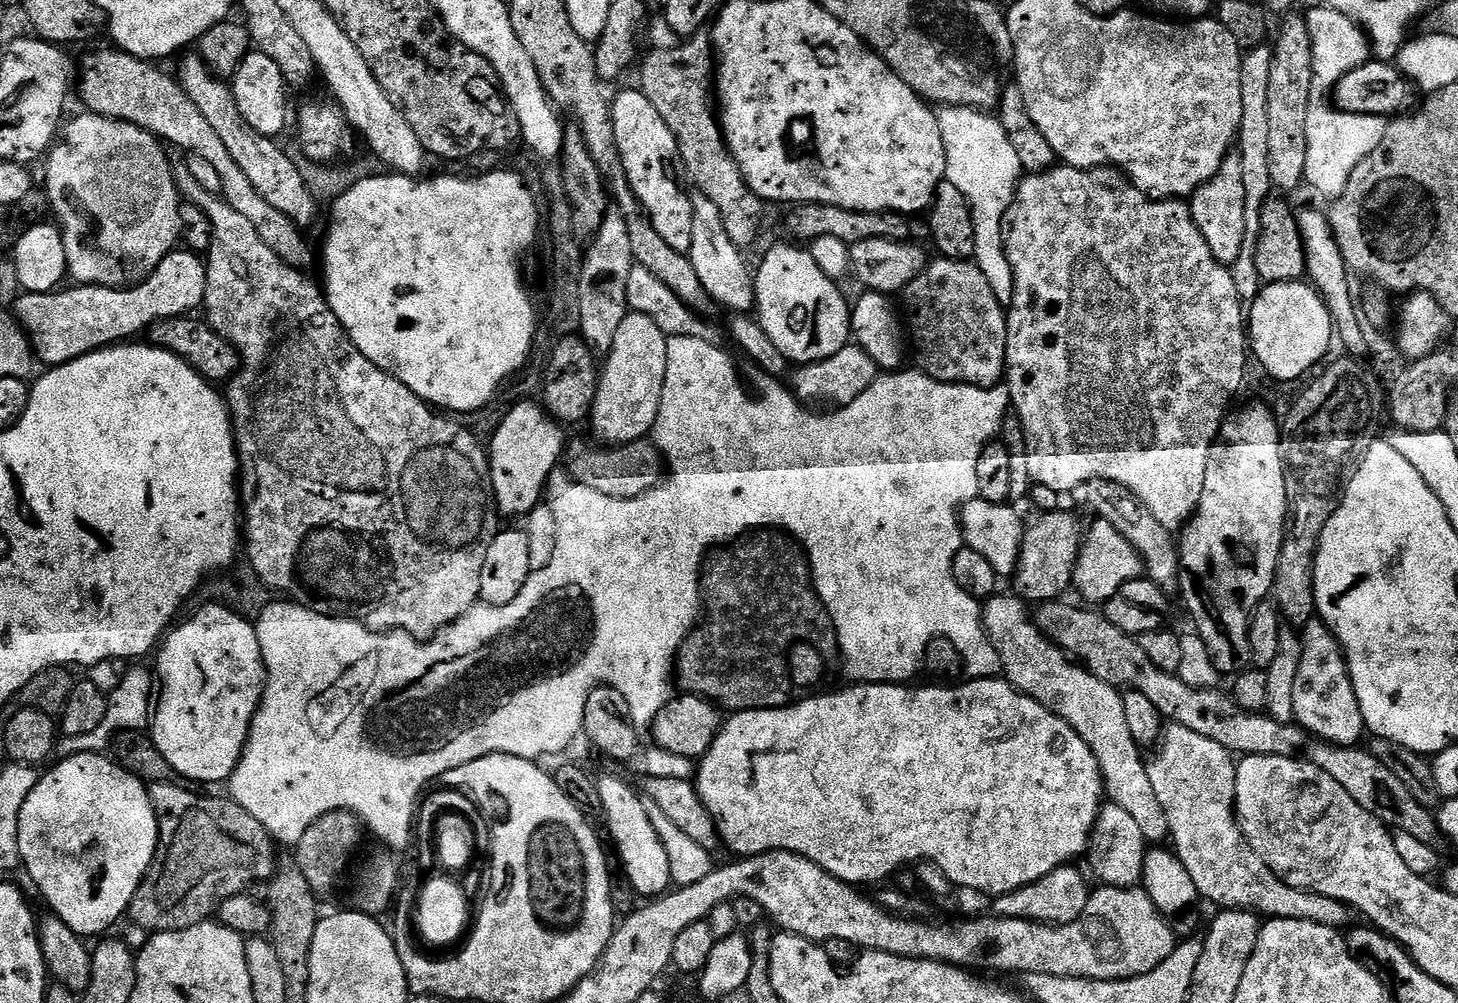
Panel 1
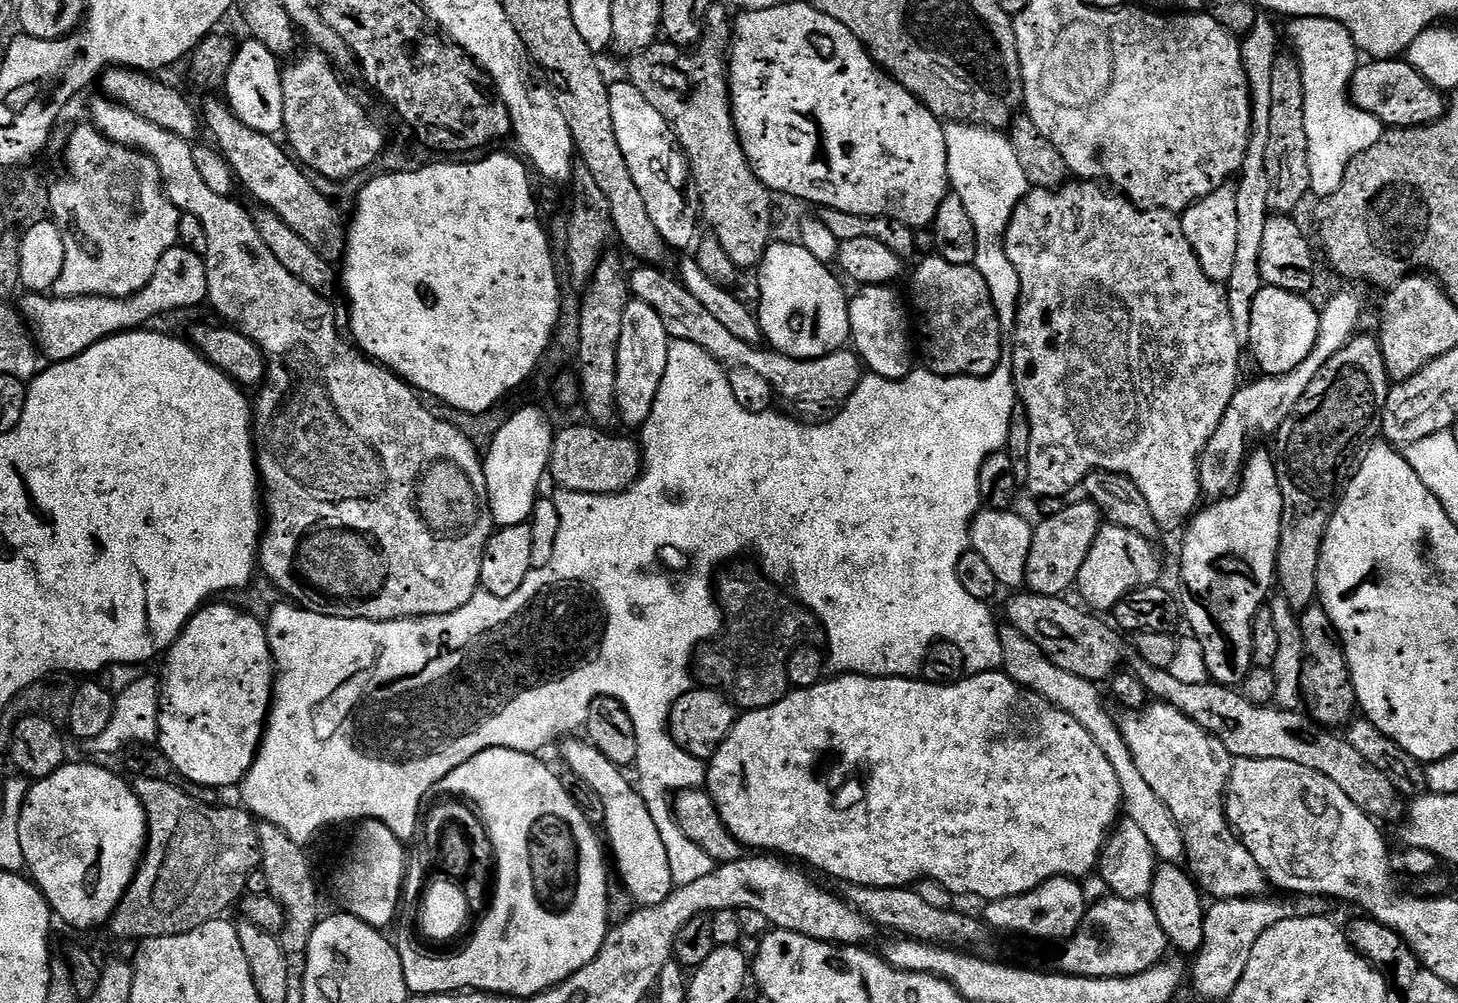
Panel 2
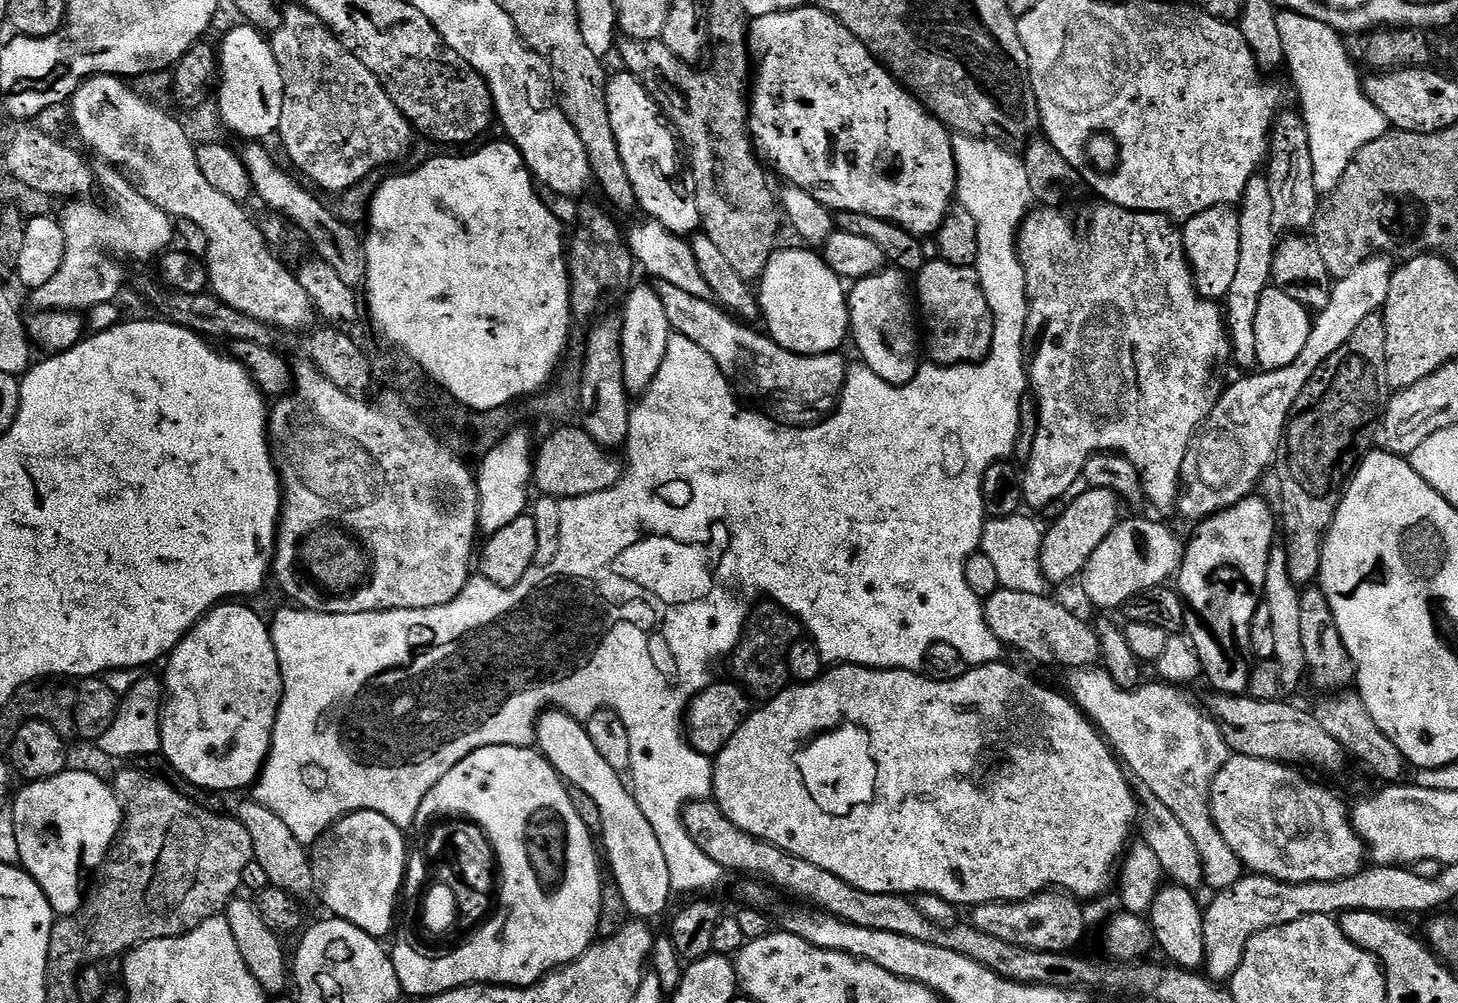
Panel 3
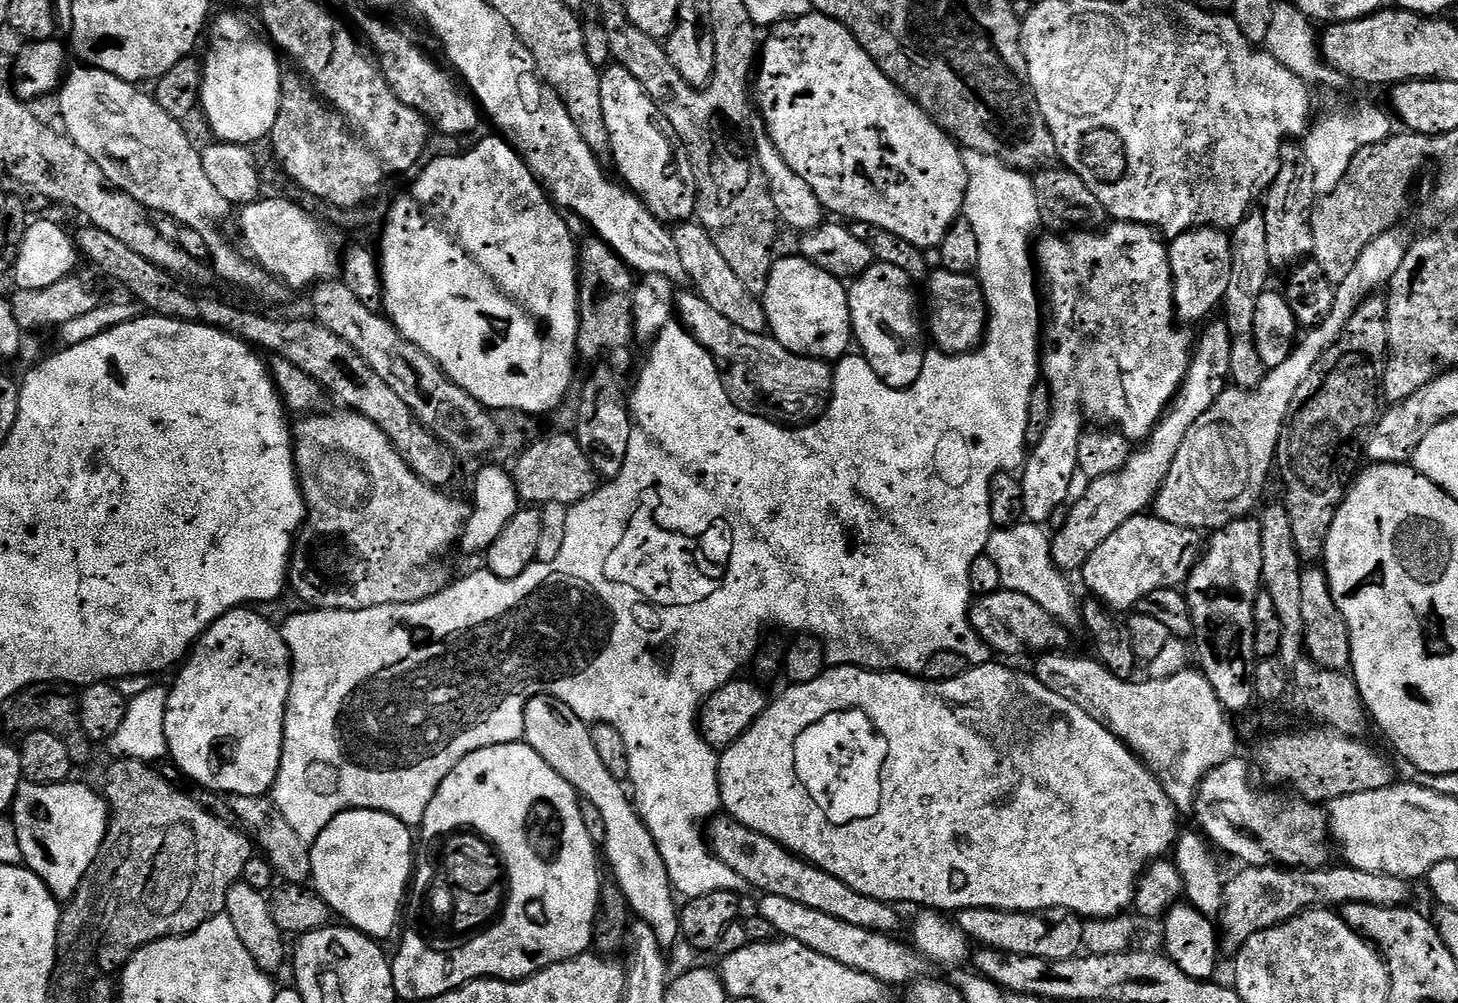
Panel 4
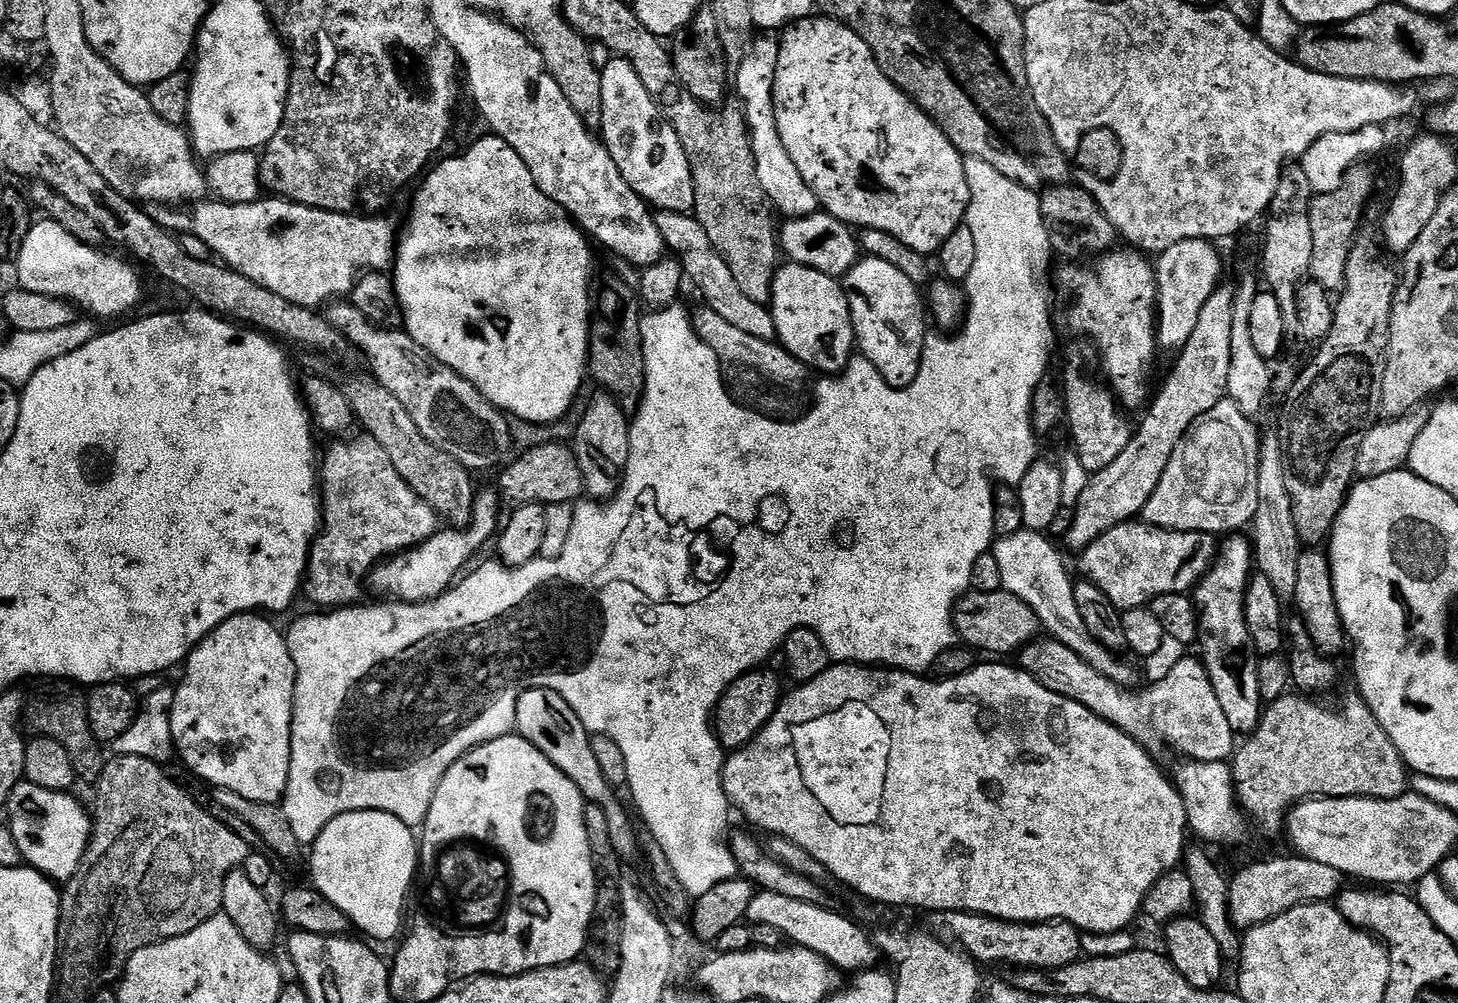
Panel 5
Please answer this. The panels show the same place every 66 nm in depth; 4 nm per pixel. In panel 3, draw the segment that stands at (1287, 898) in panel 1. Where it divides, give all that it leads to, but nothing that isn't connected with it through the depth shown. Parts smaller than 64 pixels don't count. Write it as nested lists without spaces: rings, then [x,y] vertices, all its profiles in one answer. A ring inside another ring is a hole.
[[[1093,666],[1090,668],[1074,668],[1067,673],[1067,695],[1071,697],[1077,708],[1096,725],[1101,736],[1108,741],[1114,749],[1115,755],[1122,761],[1123,767],[1133,777],[1137,776],[1143,787],[1149,788],[1182,822],[1186,834],[1194,838],[1194,846],[1198,850],[1200,869],[1204,872],[1204,884],[1212,887],[1212,890],[1229,888],[1245,875],[1246,869],[1240,863],[1238,854],[1226,846],[1226,838],[1218,830],[1216,823],[1212,821],[1212,783],[1220,770],[1226,766],[1229,758],[1228,743],[1222,738],[1218,726],[1212,721],[1211,716],[1203,707],[1200,708],[1184,692],[1179,692],[1179,687],[1168,682],[1155,682],[1156,684],[1141,683],[1133,691],[1119,689],[1114,684],[1110,674],[1103,667]]]

